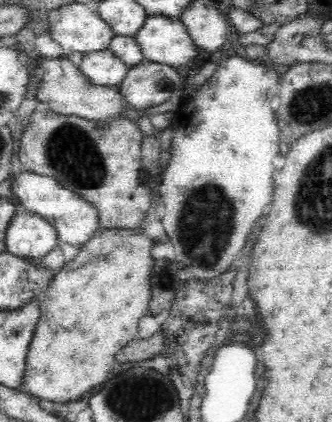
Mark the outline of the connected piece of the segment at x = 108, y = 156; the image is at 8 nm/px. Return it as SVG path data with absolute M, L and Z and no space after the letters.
M46 104L46 109L36 109L36 113L32 115L31 123L25 128L20 144L20 153L16 153L17 161L21 163L24 171L28 171L37 175L50 176L53 179L57 179L62 186L80 194L83 198L86 198L97 210L98 210L98 223L99 228L112 229L112 227L120 227L121 229L136 229L139 227L141 221L146 217L149 209L154 205L156 199L156 187L153 184L152 177L149 175L142 163L141 147L142 139L146 136L136 123L128 121L128 119L119 118L116 123L94 123L94 121L86 121L86 119L80 119L76 115L58 115L54 111L48 109L49 105Z

